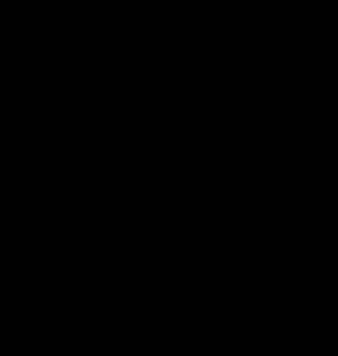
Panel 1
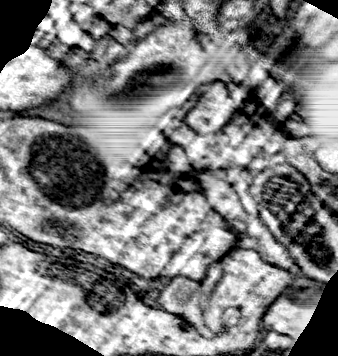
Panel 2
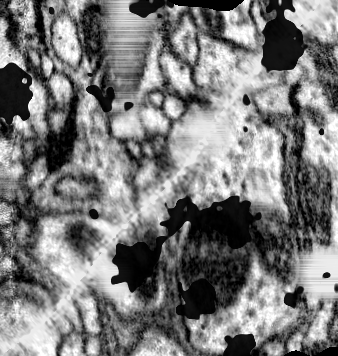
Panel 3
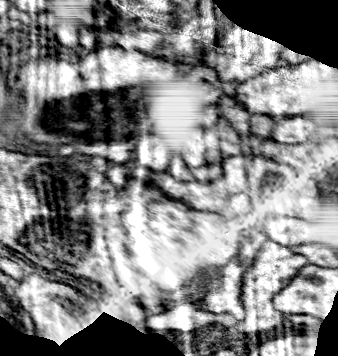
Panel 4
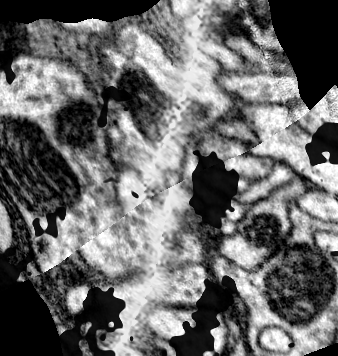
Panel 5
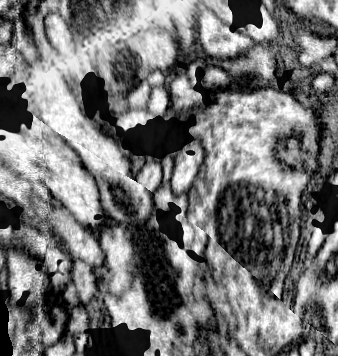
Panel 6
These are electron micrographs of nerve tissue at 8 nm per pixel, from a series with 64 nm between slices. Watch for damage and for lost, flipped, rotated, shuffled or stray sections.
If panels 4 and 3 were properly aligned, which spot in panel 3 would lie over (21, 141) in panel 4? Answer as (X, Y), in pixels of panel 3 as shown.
(176, 323)

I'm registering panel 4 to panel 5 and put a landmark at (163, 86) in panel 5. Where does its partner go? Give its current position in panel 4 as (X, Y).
(79, 91)

